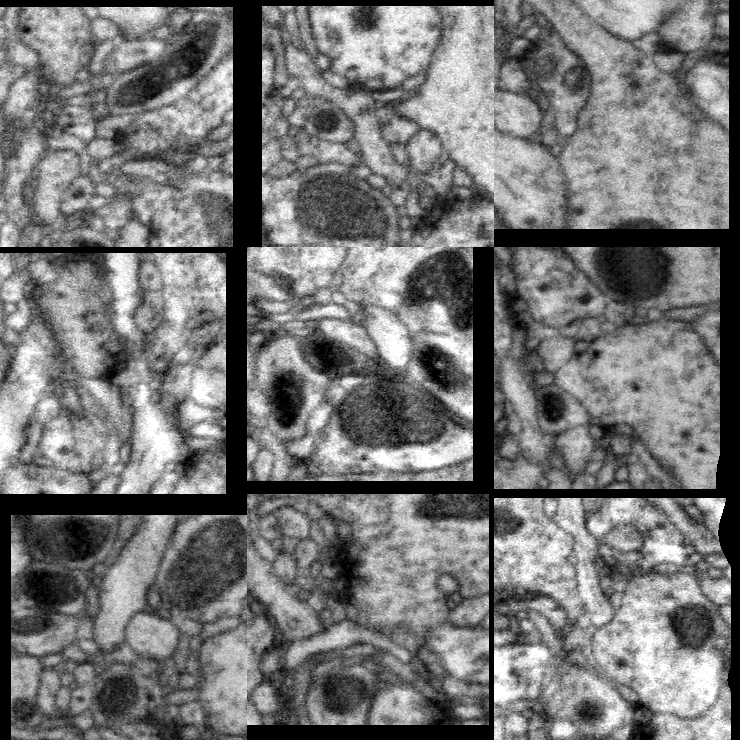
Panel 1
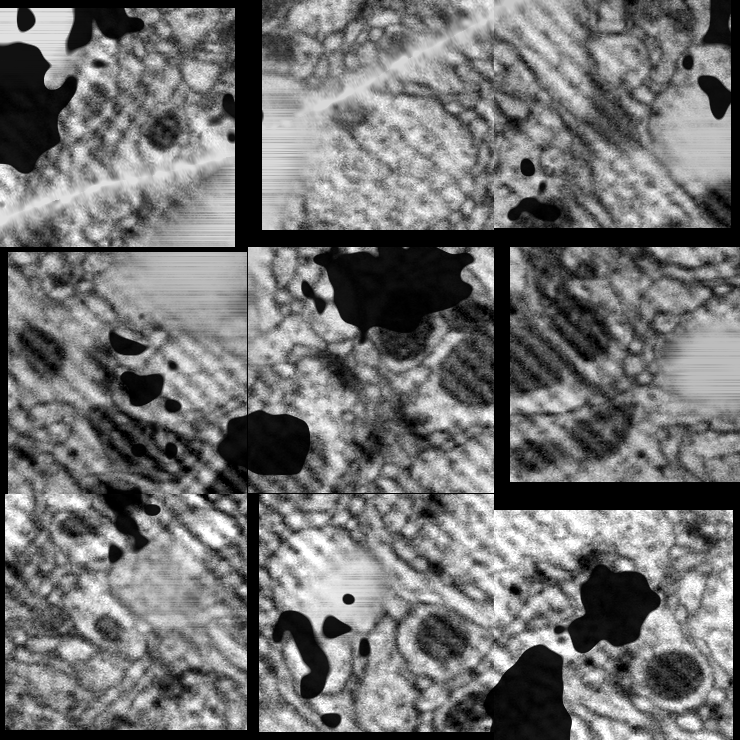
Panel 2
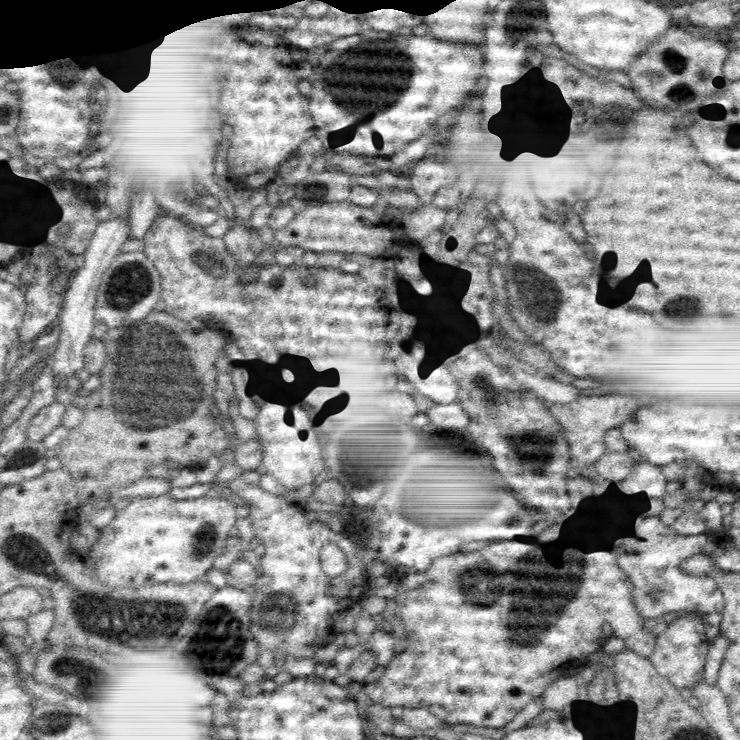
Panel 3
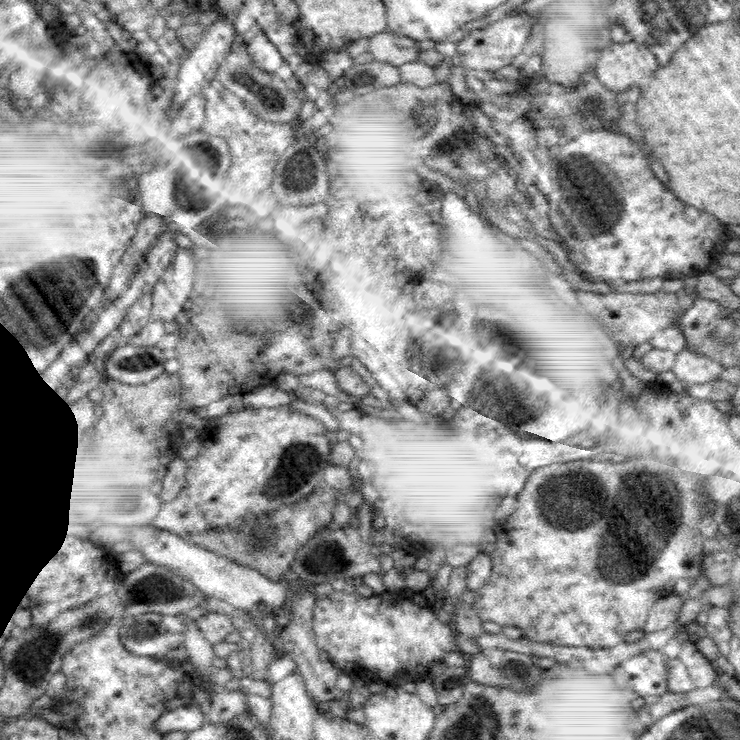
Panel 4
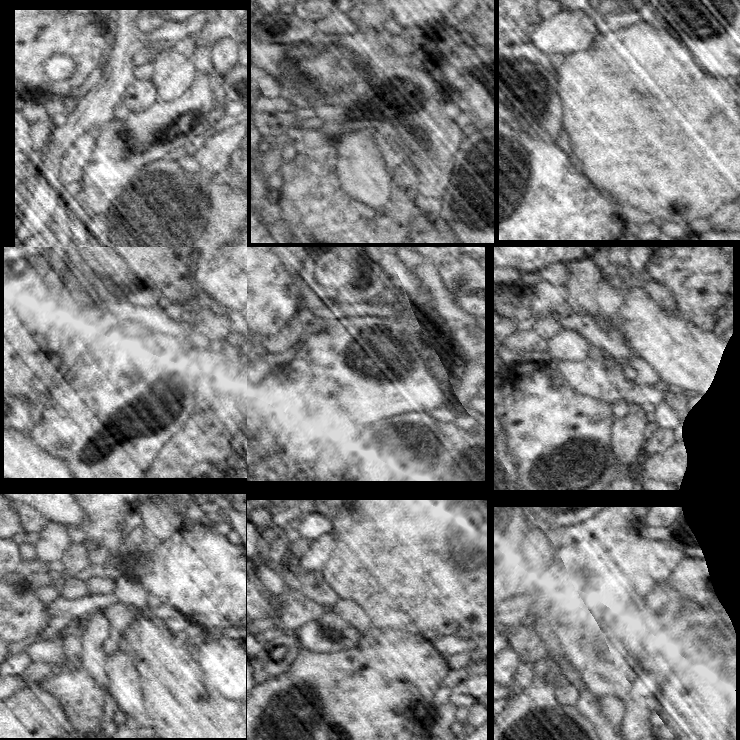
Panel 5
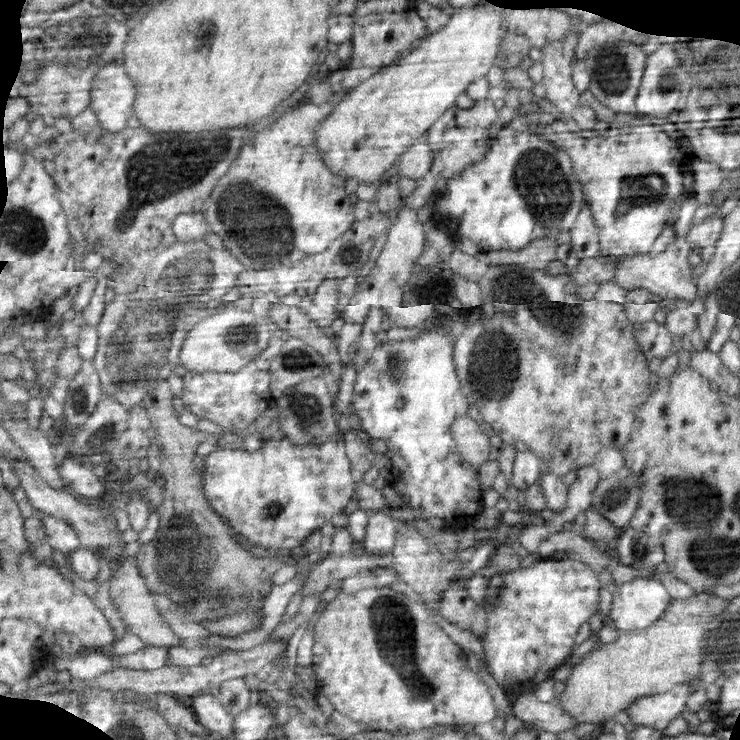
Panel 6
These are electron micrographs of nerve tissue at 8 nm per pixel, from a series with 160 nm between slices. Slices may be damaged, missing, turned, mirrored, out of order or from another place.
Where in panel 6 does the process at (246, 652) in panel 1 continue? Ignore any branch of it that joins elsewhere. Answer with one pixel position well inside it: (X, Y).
(533, 615)

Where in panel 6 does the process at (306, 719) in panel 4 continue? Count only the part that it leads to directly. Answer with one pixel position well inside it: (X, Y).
(658, 711)

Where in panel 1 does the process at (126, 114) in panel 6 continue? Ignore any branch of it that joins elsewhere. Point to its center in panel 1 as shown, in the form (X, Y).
(515, 113)

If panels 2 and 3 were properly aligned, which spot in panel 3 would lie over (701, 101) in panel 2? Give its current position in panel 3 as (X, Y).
(637, 215)

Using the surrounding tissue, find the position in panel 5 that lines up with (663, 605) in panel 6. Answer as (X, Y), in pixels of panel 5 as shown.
(232, 684)

